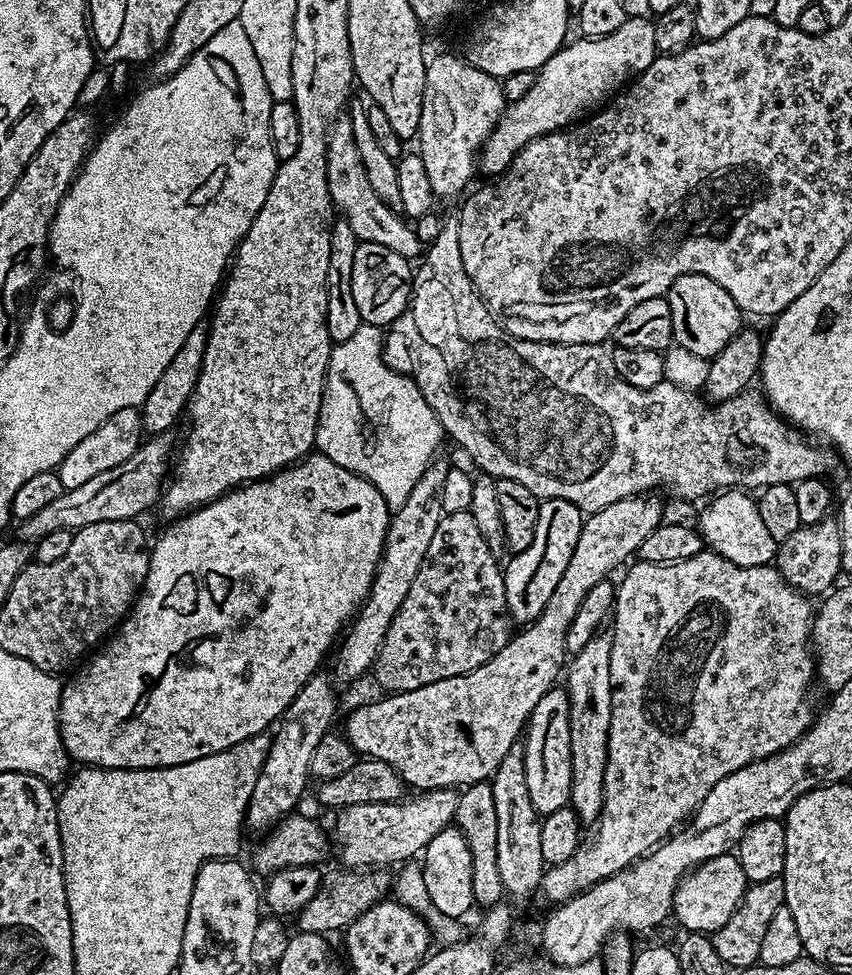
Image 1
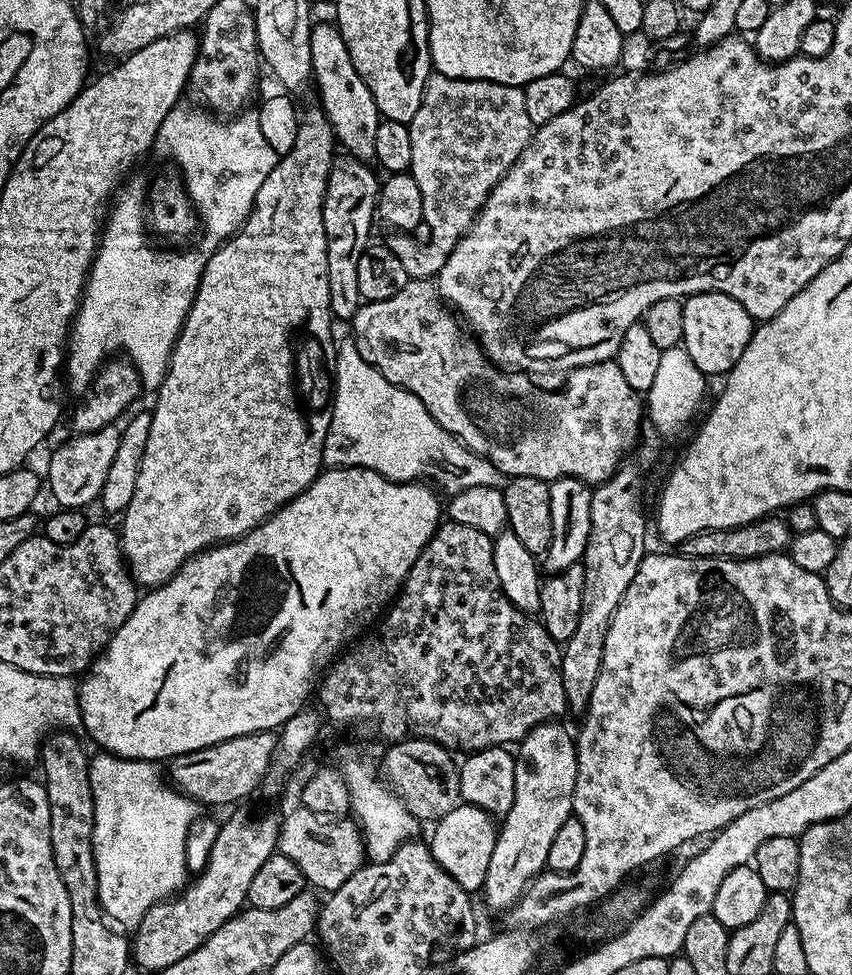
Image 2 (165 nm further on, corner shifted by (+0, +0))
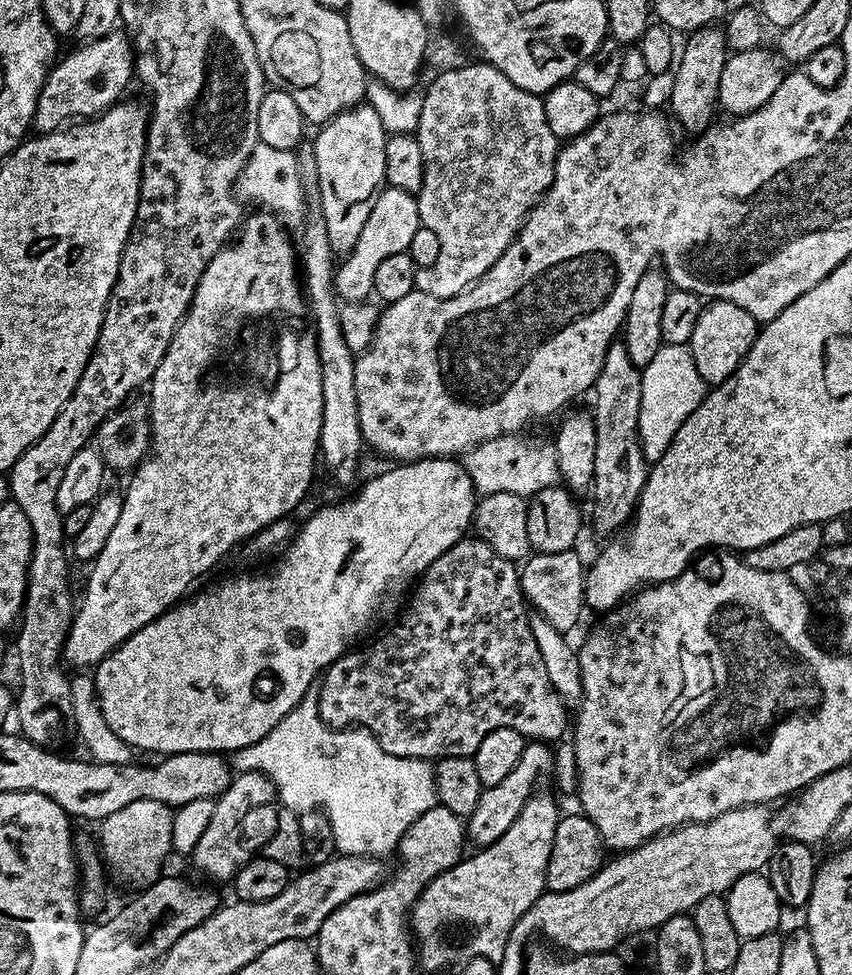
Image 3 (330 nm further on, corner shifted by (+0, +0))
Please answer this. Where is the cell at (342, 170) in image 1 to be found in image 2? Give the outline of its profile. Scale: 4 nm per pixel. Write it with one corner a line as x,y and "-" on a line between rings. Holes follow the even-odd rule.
432,74
429,75
426,86
424,87
424,97
418,106
418,114
414,114
414,118
412,119
412,123
408,125
408,129
410,130
410,158
412,159
410,175
414,178
414,182
418,182
418,190
422,190
424,220
430,222
433,236
430,243
420,244
409,233
394,232
390,234
392,235
390,238
387,237
386,243
394,256
405,267
409,279
433,279
436,275
439,275
442,266
445,265
456,243
466,235
468,227
475,222
476,215
480,212
480,207
484,205
486,198
494,190
496,183
510,170
510,166
514,166
514,162
520,158
522,150
526,150
526,146
532,141
534,126
530,122
530,114
526,114
526,98
524,97
523,87
515,84
499,84
498,82
490,82
489,80
463,80
462,78
446,78
439,74

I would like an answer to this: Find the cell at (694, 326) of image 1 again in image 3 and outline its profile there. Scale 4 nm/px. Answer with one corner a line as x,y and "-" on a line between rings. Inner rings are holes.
712,300
709,305
709,308
708,305
701,307
690,347
694,366
698,366
698,374
705,385
715,386
730,378
746,358
750,346
756,341
758,321
742,310
742,306
734,306
729,300

